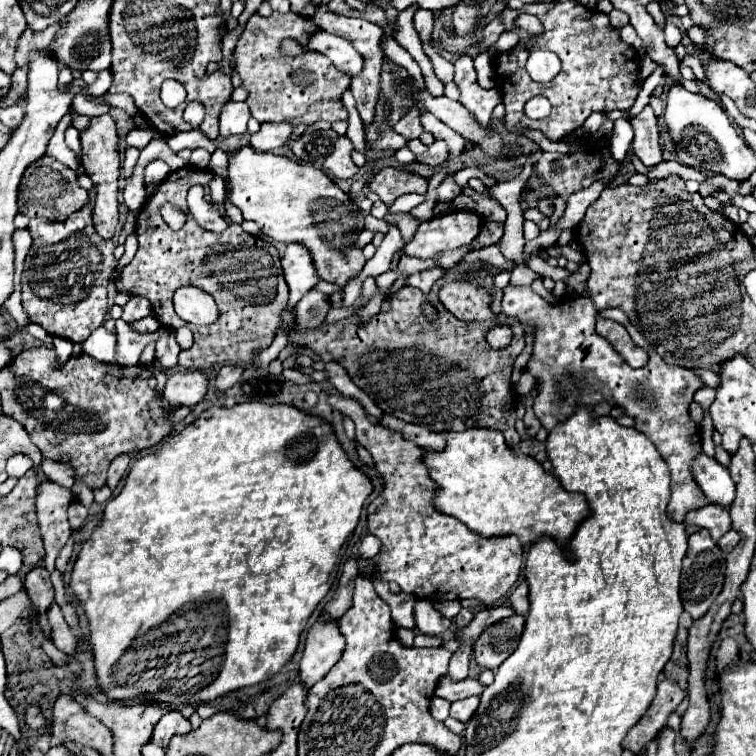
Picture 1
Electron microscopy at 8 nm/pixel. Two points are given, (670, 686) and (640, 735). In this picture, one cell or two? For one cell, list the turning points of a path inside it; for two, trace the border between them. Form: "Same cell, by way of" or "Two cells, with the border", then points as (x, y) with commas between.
Same cell, by way of (652, 715)

